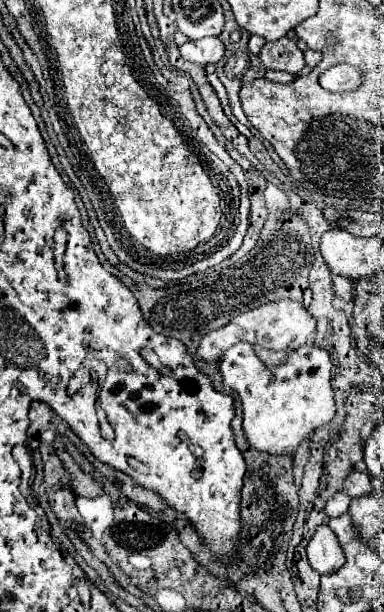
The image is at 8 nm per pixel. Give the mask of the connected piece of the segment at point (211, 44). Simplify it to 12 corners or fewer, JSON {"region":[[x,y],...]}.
{"region":[[220,37],[188,41],[184,59],[200,65],[218,63],[226,45]]}

